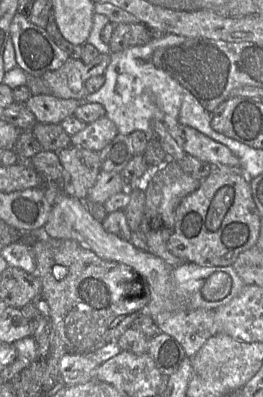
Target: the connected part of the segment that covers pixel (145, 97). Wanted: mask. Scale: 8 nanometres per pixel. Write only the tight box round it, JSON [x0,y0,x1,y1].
[83,35,186,139]

